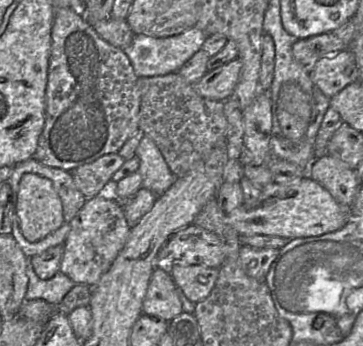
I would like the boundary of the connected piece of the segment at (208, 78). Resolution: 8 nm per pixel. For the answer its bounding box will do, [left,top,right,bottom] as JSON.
[194,58,241,101]

